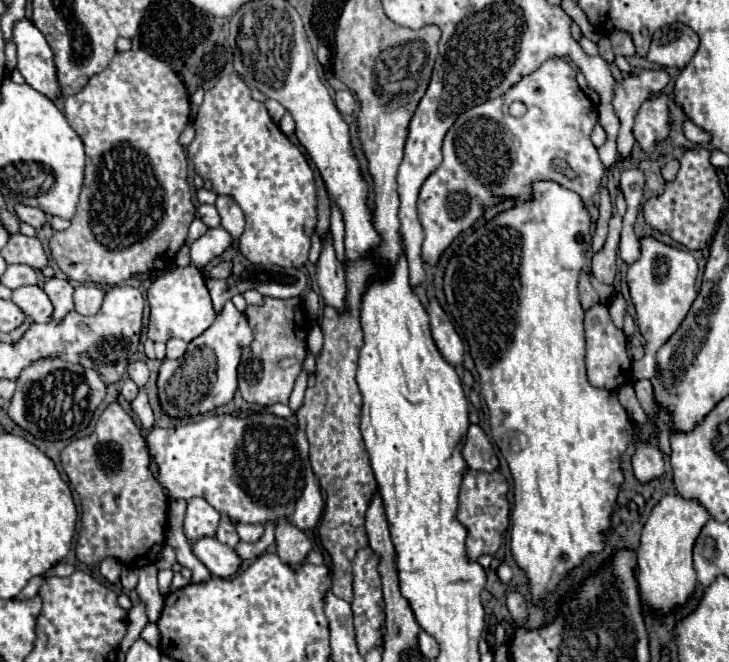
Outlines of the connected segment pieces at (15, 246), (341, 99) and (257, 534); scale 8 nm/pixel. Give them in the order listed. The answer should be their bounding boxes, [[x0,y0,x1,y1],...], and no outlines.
[[2,234,48,270],[334,90,356,116],[234,522,264,542]]

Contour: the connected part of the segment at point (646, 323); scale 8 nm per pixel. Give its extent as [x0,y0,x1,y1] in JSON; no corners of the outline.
[626,238,698,381]

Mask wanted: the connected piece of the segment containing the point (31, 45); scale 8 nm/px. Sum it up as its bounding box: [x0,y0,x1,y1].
[12,18,60,98]

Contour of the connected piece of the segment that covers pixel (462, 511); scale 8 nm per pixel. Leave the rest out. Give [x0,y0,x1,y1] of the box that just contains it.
[458,470,508,560]

